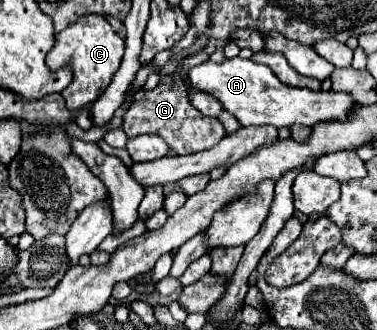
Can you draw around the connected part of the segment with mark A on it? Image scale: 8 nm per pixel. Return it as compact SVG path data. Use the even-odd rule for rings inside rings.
M232 58L224 60L222 64L204 62L188 72L190 86L202 92L208 92L216 96L224 110L228 110L232 116L238 118L242 126L264 126L272 124L276 128L282 126L294 126L302 124L308 128L314 128L322 122L344 122L348 120L352 108L356 106L354 98L350 94L338 94L338 92L312 92L308 88L292 88L282 84L270 68L264 64L256 64L252 60Z

